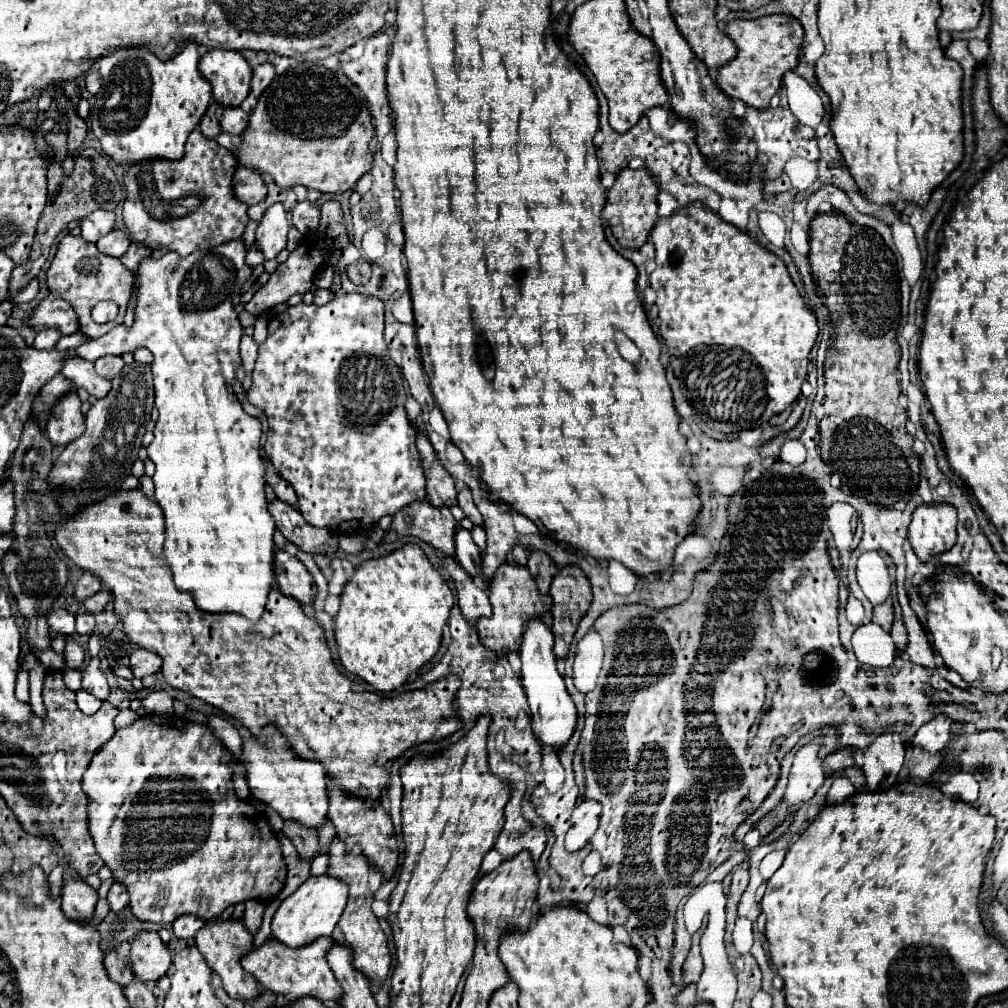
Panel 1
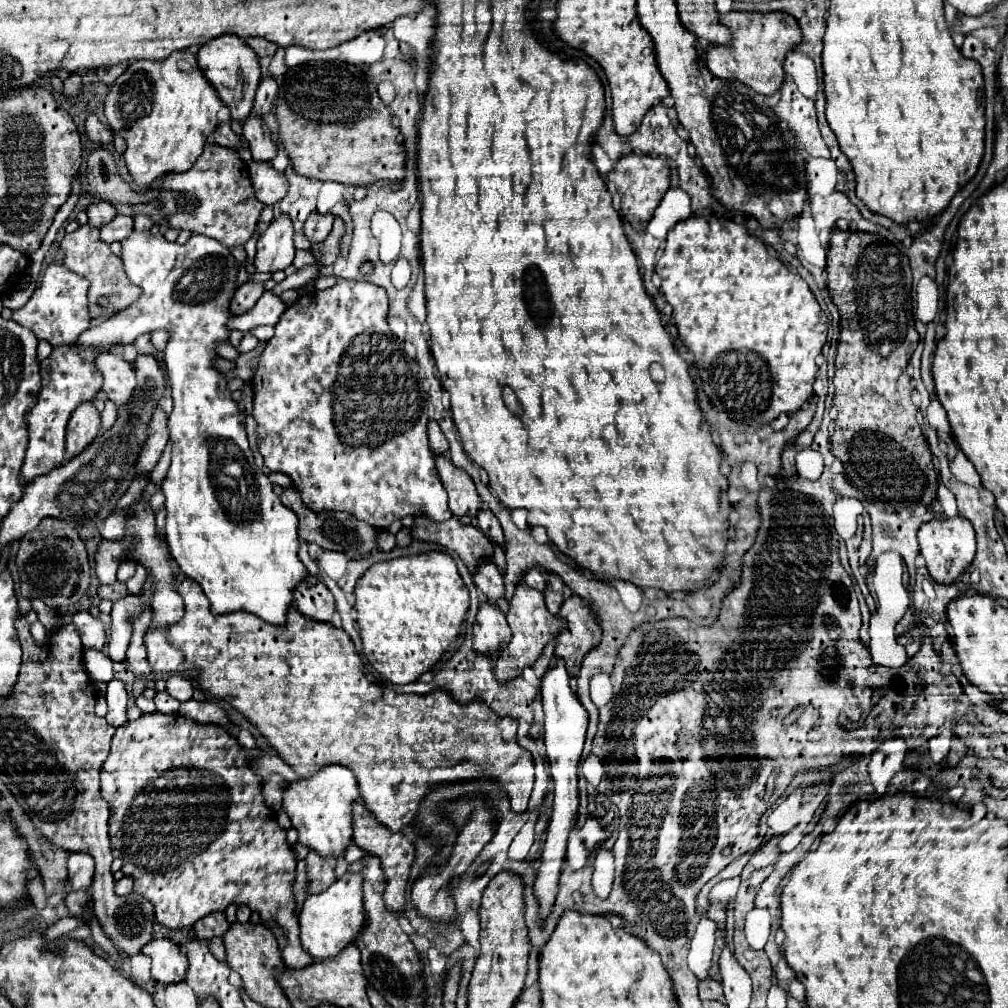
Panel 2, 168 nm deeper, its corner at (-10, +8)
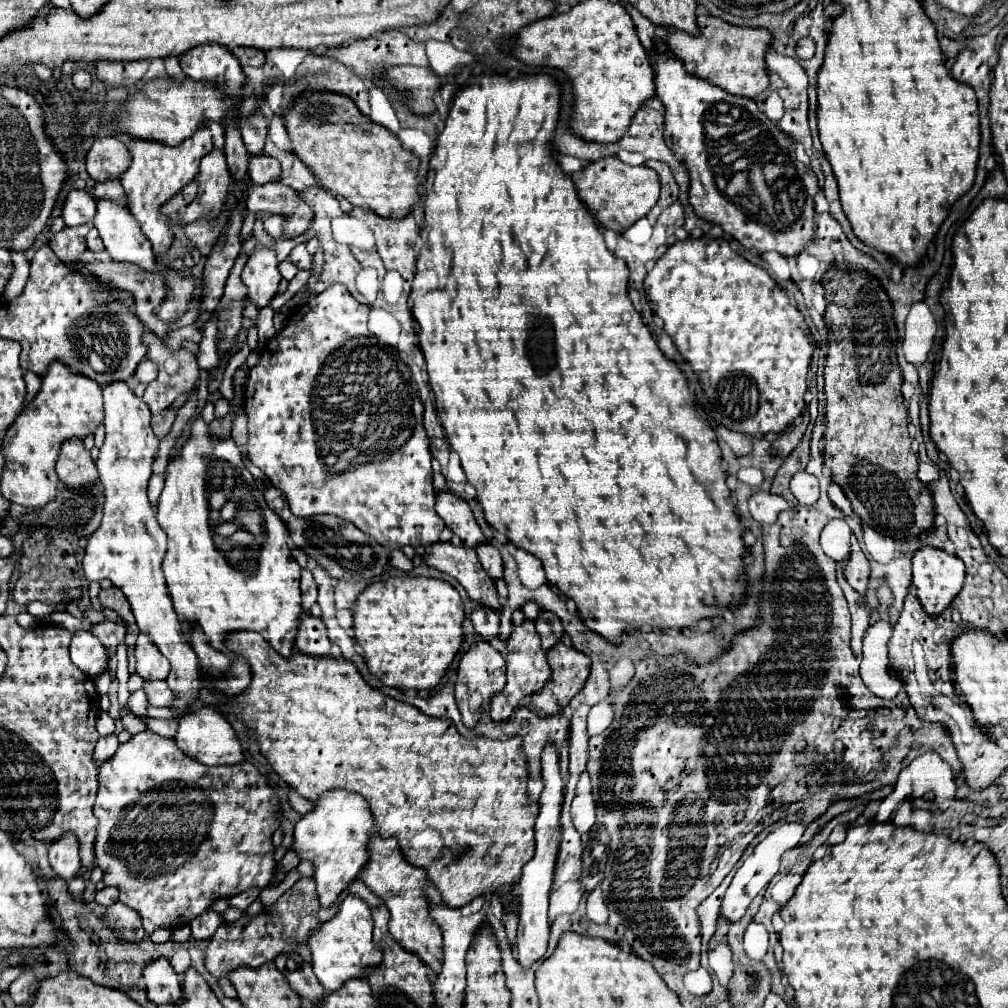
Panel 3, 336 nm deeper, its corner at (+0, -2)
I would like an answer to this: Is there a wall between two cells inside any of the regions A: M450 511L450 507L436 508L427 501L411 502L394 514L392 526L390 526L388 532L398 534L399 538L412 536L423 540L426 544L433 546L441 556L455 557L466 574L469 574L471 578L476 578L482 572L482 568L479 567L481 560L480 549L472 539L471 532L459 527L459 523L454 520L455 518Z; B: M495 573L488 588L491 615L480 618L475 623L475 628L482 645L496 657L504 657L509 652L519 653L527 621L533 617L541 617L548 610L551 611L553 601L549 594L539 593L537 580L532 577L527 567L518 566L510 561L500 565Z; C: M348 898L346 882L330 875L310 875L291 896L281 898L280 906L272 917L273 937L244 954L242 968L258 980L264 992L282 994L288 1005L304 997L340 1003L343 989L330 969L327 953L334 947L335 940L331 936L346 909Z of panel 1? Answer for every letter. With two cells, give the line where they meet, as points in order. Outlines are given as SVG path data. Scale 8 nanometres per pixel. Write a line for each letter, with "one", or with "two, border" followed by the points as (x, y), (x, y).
A: two, border (458, 526), (454, 530), (455, 556)
B: one
C: two, border (330, 937), (318, 936), (300, 947), (290, 947), (274, 937), (272, 938)

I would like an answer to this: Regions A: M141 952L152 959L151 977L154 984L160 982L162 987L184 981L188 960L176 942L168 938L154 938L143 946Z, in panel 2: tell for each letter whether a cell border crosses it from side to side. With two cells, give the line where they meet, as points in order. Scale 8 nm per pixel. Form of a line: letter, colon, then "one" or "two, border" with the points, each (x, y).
A: one

